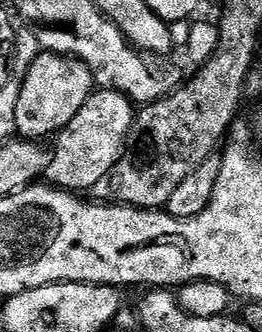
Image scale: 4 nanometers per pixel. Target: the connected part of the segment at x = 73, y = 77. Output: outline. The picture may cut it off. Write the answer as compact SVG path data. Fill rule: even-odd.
M39 52L33 61L25 66L22 77L20 99L16 99L17 136L22 139L53 138L84 107L91 93L95 92L96 82L92 71L77 57L65 57L62 53Z

